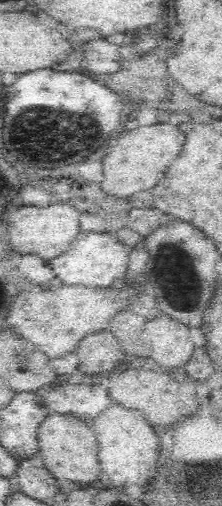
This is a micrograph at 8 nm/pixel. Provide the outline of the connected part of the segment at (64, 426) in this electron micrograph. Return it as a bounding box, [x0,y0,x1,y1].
[38,413,98,483]

